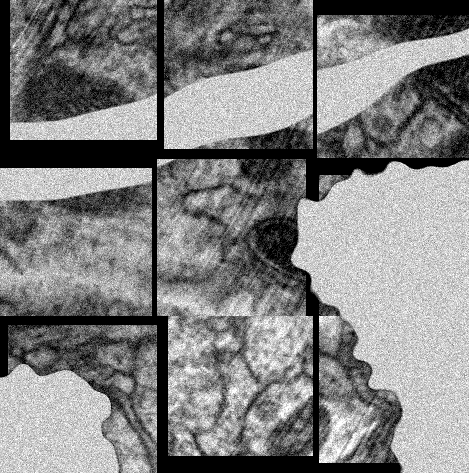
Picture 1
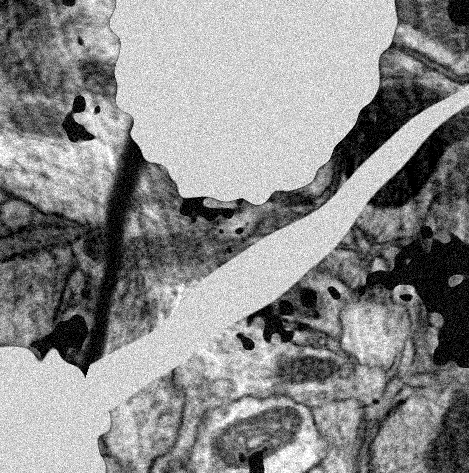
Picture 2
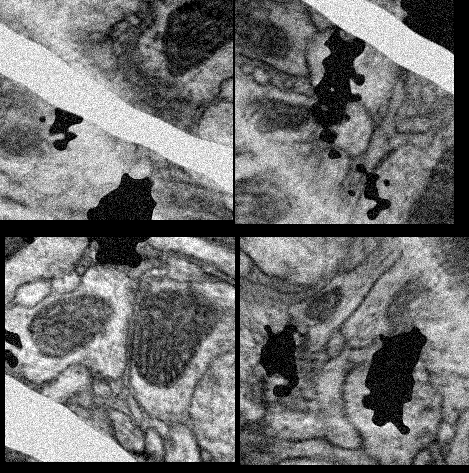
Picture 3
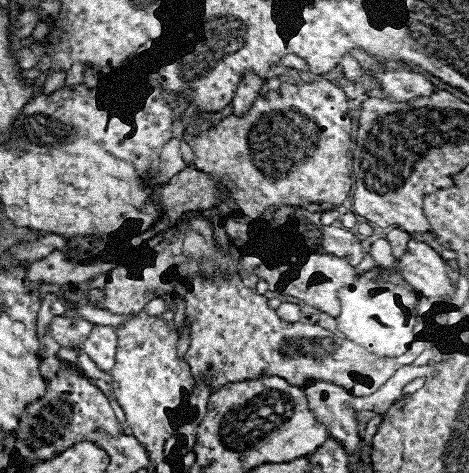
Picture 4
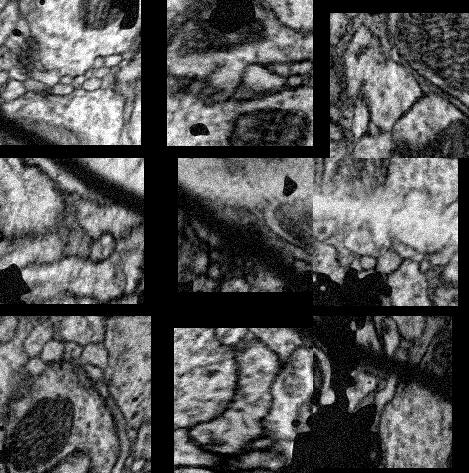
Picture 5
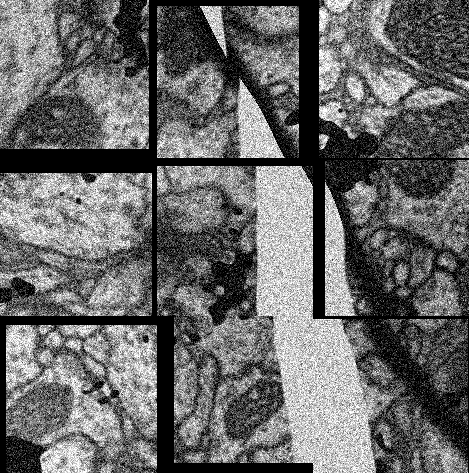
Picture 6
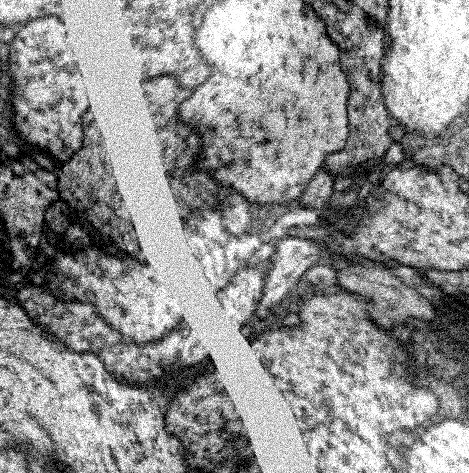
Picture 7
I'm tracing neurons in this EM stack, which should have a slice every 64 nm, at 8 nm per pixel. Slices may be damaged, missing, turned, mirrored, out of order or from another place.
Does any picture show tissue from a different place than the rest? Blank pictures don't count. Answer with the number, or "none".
7

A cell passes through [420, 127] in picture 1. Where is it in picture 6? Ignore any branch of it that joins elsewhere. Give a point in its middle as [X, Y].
[454, 142]

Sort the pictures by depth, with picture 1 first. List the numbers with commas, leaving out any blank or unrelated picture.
1, 5, 6, 4, 2, 3

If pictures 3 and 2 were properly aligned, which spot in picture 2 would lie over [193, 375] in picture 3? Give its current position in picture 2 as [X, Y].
[433, 188]

